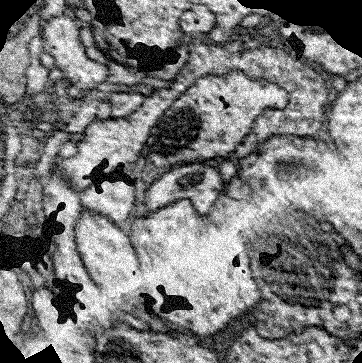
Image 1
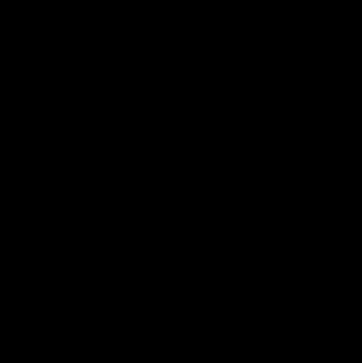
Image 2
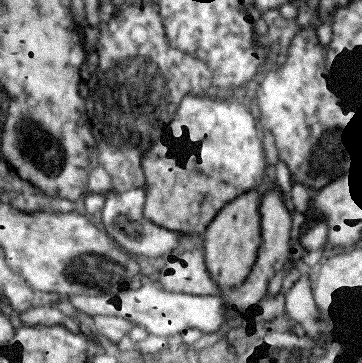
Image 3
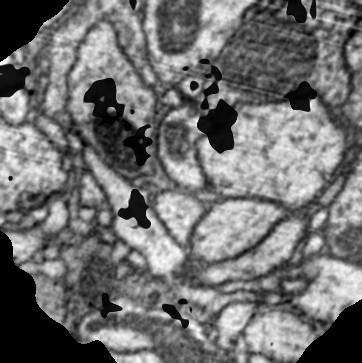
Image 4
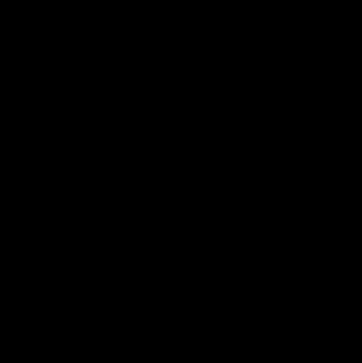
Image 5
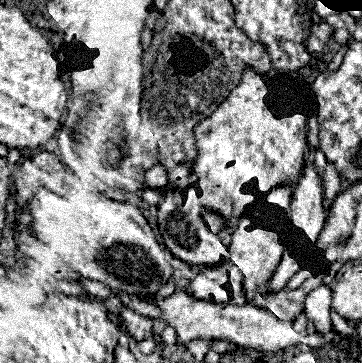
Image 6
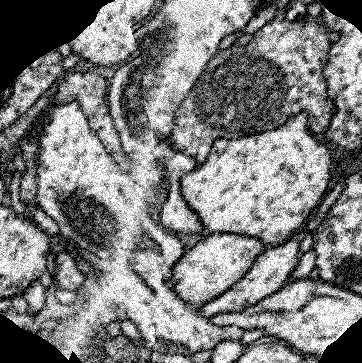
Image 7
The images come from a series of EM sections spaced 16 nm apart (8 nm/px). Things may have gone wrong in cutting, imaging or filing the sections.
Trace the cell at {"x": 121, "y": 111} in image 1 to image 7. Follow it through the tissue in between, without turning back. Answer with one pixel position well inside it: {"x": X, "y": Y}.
{"x": 67, "y": 276}

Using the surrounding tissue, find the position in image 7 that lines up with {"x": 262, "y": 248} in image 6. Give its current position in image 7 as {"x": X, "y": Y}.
{"x": 215, "y": 271}

